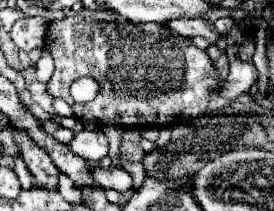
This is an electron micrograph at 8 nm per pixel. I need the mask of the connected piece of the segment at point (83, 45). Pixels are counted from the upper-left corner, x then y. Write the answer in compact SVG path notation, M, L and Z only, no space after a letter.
M65 17L65 19L59 19L59 21L51 21L47 25L47 37L45 37L45 47L47 51L51 53L53 61L55 61L55 73L51 77L51 81L47 83L47 93L51 97L61 97L65 99L73 113L75 113L75 101L71 99L69 95L69 87L75 79L87 75L87 77L93 77L97 83L99 83L99 93L93 101L89 103L81 103L79 105L79 111L81 113L75 113L73 117L79 119L79 121L95 121L95 123L105 123L105 125L171 125L171 123L179 123L179 121L187 121L187 119L193 119L193 117L199 117L205 113L205 107L209 105L211 101L211 95L213 91L219 89L219 77L217 77L217 67L213 63L213 59L207 55L207 51L201 51L197 49L189 39L181 37L181 35L175 35L169 27L165 25L159 25L159 23L125 23L125 25L119 25L119 23L103 23L103 21L81 21L81 23L75 23L75 19L71 17Z

